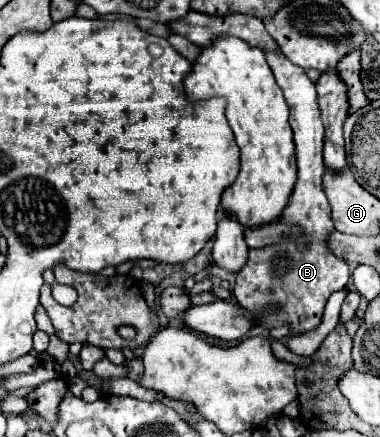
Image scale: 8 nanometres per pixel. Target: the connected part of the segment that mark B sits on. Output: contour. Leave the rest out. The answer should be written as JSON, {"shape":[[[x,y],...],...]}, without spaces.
{"shape":[[[267,50],[265,58],[291,110],[289,124],[293,128],[295,156],[297,156],[297,182],[277,222],[299,226],[301,236],[249,250],[249,258],[245,266],[237,272],[233,294],[237,296],[237,302],[243,308],[247,308],[257,316],[259,326],[267,330],[289,326],[295,334],[303,334],[319,326],[327,298],[333,292],[345,288],[351,272],[349,272],[349,264],[343,258],[337,258],[327,244],[335,228],[329,214],[329,202],[321,188],[321,174],[325,166],[323,124],[319,116],[315,84],[307,78],[305,70],[301,66],[295,66],[285,54]]]}

